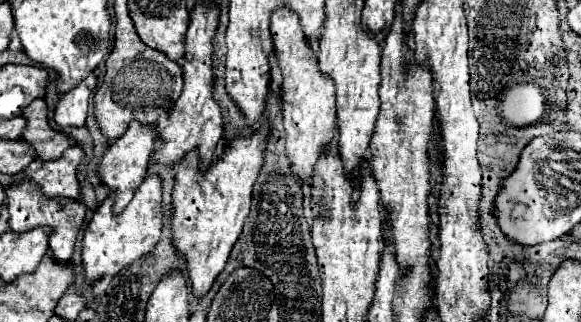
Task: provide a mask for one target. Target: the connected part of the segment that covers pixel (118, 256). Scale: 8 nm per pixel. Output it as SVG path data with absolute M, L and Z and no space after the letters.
M148 176L136 190L132 202L120 214L114 214L112 206L114 206L114 192L94 212L94 218L84 232L82 264L84 264L84 274L88 280L98 280L106 274L114 276L124 266L130 266L134 260L138 260L142 254L148 254L150 250L154 250L154 246L162 234L162 218L164 218L164 214L162 214L162 178Z

